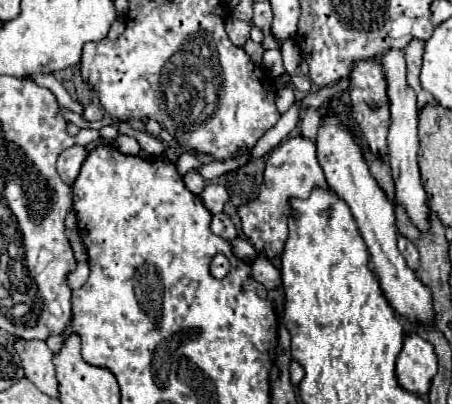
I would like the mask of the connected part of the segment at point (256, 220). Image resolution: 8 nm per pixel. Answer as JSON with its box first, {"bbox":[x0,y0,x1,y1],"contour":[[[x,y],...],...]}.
{"bbox":[239,135,327,259],"contour":[[[295,135],[269,153],[267,165],[265,165],[265,181],[261,185],[259,197],[255,201],[239,207],[243,233],[259,253],[265,253],[269,259],[281,255],[281,247],[285,245],[285,239],[287,239],[289,199],[291,197],[307,199],[309,193],[313,191],[313,187],[327,187],[323,169],[317,161],[315,141],[311,141],[303,135]]]}

